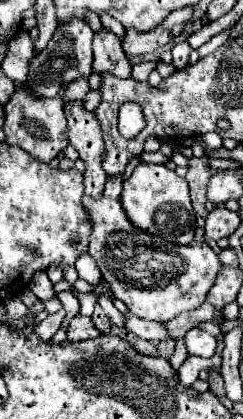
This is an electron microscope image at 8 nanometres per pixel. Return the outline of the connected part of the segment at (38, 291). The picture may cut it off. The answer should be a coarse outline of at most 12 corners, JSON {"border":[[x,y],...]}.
{"border":[[46,271],[34,273],[30,291],[38,299],[56,297]]}

